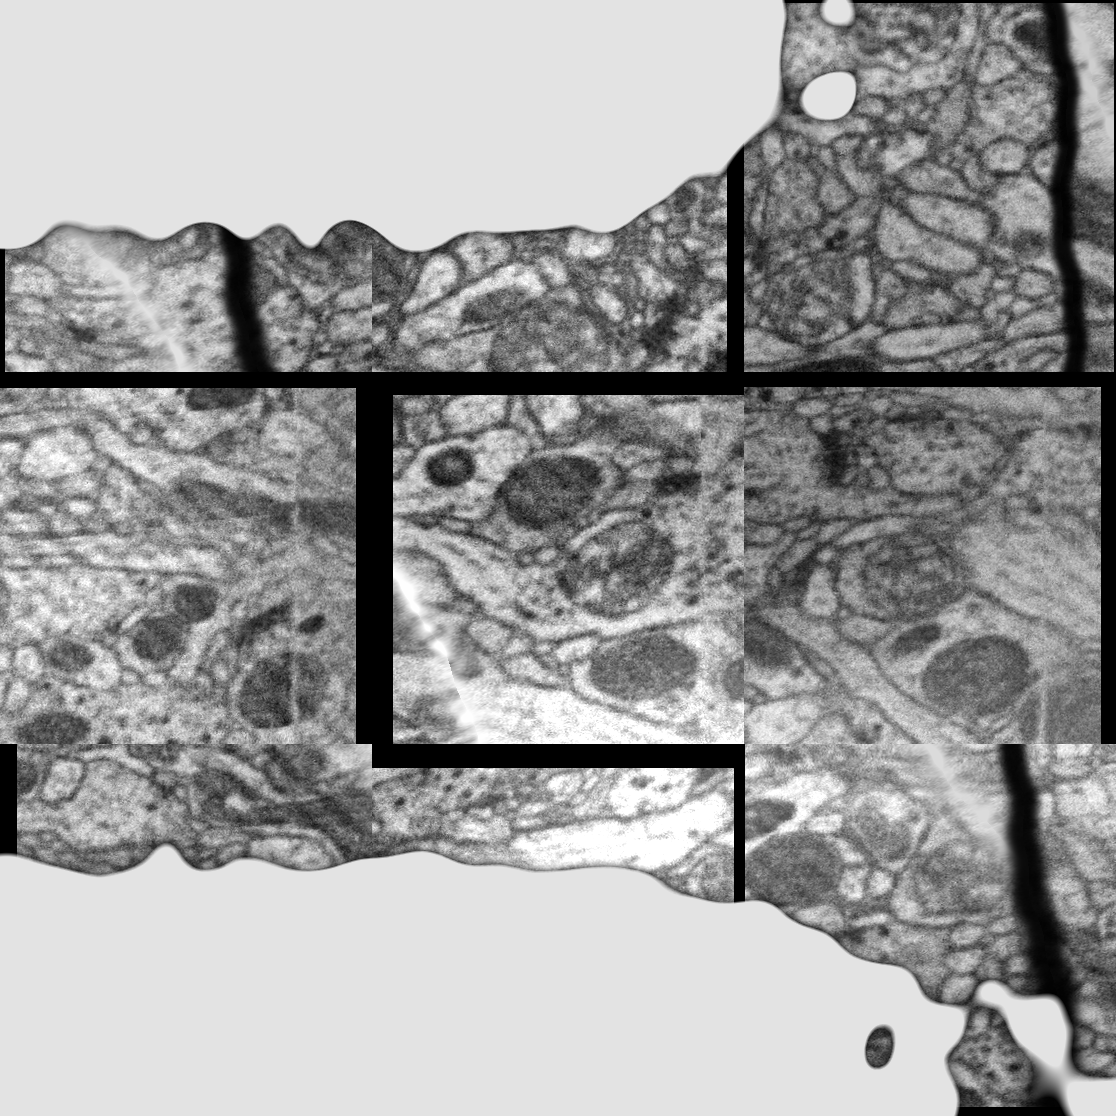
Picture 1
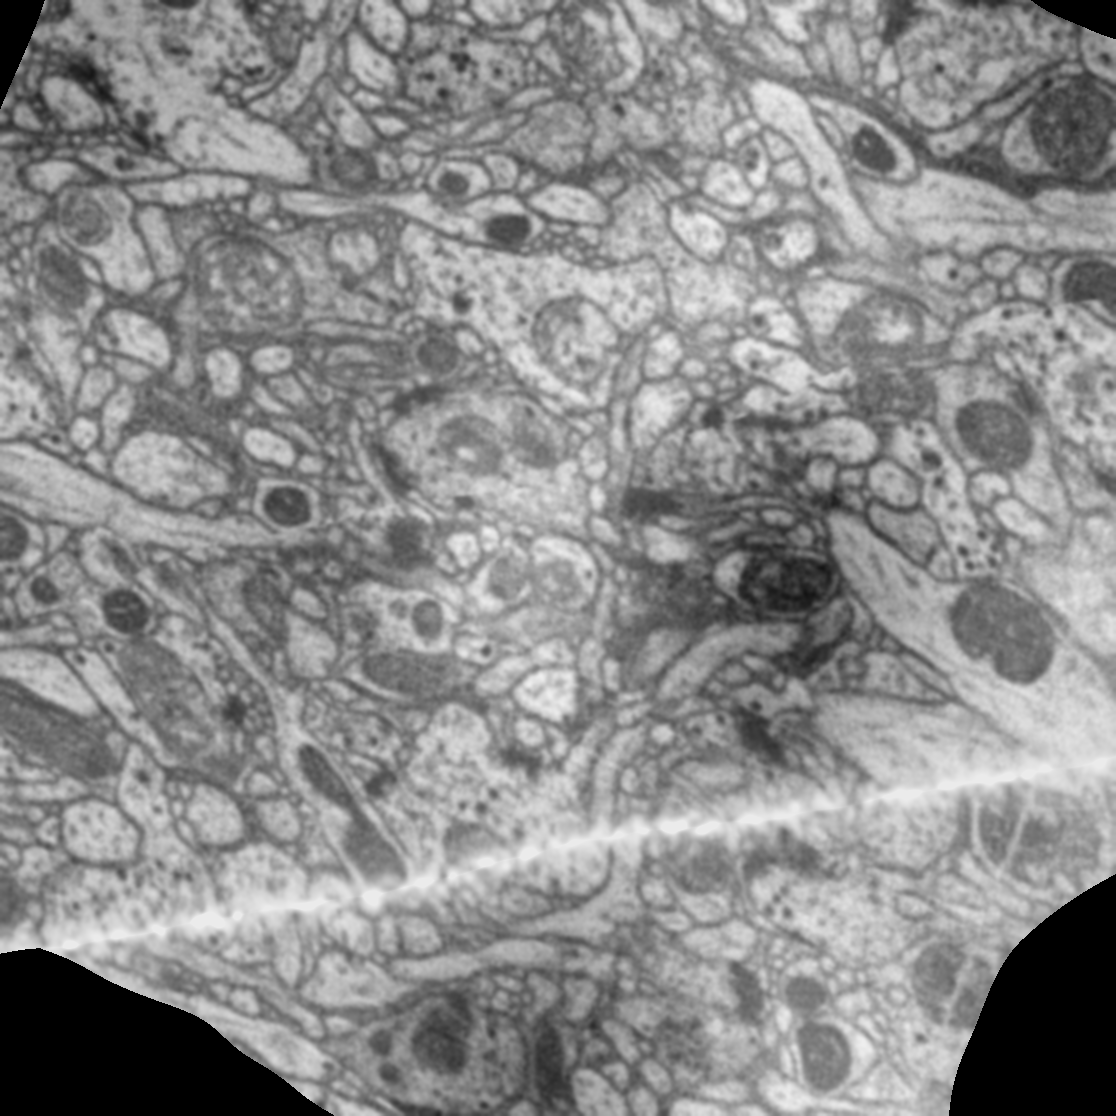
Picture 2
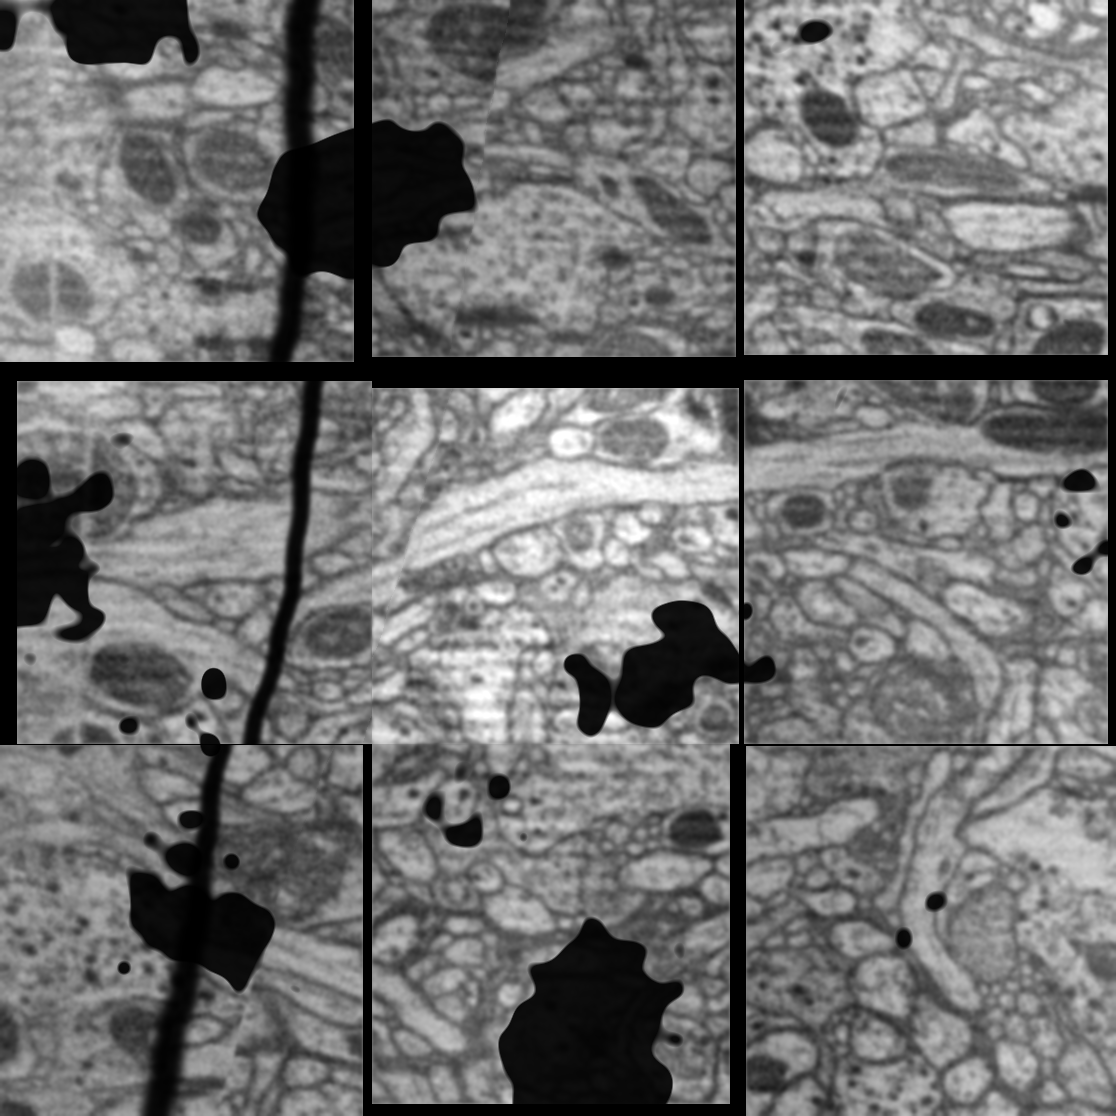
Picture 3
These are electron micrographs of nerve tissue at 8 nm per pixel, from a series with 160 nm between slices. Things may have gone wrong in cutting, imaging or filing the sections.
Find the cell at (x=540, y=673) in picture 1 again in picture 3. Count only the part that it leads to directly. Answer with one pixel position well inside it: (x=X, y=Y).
(x=201, y=1030)

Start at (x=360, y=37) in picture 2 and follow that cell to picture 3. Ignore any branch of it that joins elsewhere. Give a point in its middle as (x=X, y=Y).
(x=856, y=938)

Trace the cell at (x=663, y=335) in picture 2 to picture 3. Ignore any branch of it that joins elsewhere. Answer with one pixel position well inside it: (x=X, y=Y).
(x=504, y=752)

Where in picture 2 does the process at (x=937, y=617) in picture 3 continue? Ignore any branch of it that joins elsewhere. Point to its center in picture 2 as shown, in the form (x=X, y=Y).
(x=168, y=261)

